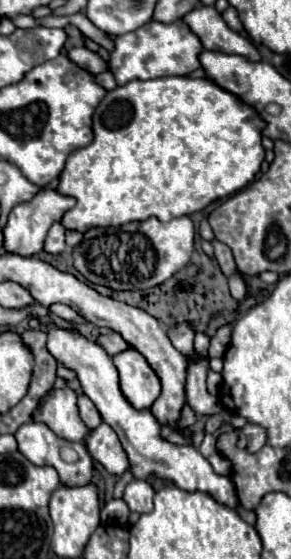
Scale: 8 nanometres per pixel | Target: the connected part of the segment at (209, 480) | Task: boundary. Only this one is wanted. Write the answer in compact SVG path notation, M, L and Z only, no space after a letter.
M47 323L45 327L47 327L49 353L57 359L59 365L63 365L75 373L77 381L81 383L83 393L95 403L97 411L101 413L101 419L109 427L113 427L113 431L119 435L119 441L123 443L125 451L127 451L133 477L147 479L147 475L157 475L161 479L173 481L177 487L181 487L185 491L207 493L211 499L217 499L217 503L221 503L229 509L237 509L239 499L237 499L237 491L233 487L233 481L229 477L217 475L213 471L211 463L193 445L181 447L181 445L173 445L173 443L161 439L159 437L161 427L149 409L137 411L131 407L131 403L123 397L123 393L119 389L117 369L113 367L111 357L101 347L87 341L75 329L65 329L55 323Z

